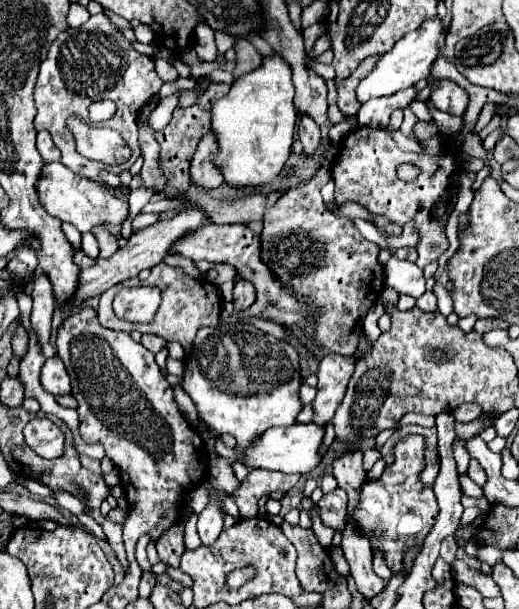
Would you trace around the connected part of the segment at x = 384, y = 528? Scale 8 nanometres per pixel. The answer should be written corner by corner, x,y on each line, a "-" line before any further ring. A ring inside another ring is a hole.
407,436
395,446
395,460
385,468
381,478
367,480
361,486
359,506
351,514
355,526
367,534
371,550
383,554
385,564
397,574
403,568
403,558
411,548
419,548
431,526
437,518
437,498
431,488
419,480
419,466
425,466
423,460
425,442
423,436

